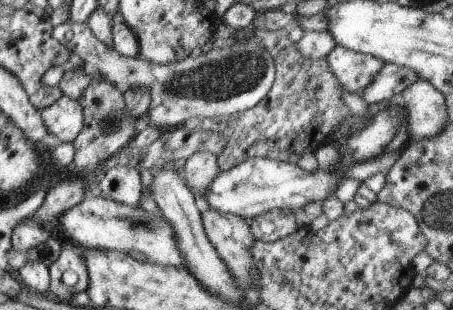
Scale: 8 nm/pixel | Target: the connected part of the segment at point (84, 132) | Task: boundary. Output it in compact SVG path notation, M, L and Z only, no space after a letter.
M91 79L88 88L81 94L81 97L77 100L78 104L82 109L82 128L81 131L76 135L76 138L72 141L73 156L72 166L77 169L85 168L88 164L97 166L97 164L105 161L109 156L112 156L119 151L119 148L124 148L132 141L135 133L135 119L131 117L125 111L125 104L122 100L122 94L117 90L115 85L109 83L107 80L96 80Z

